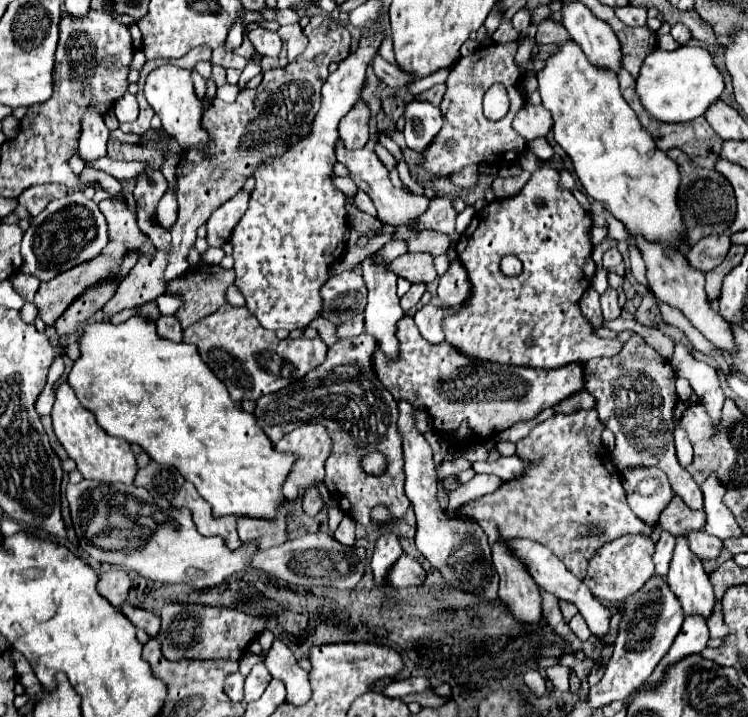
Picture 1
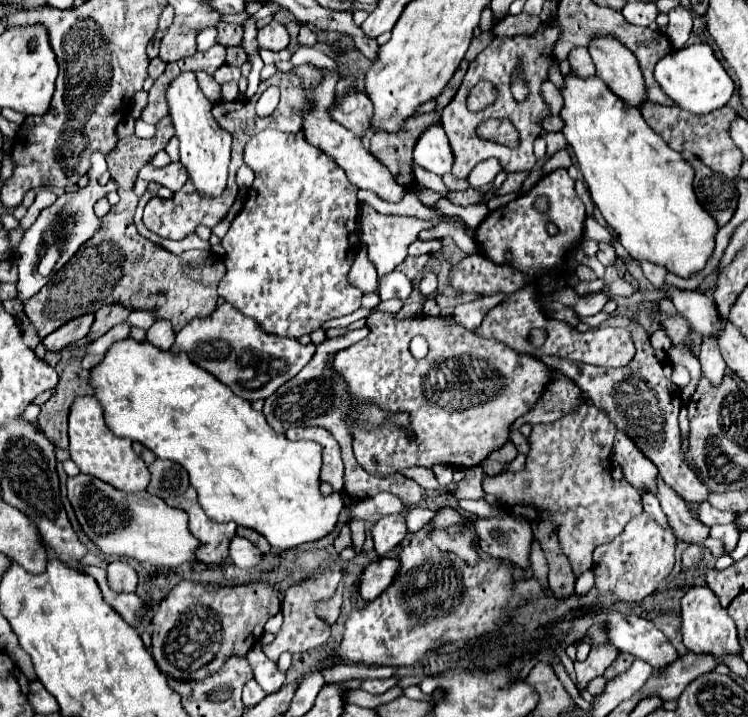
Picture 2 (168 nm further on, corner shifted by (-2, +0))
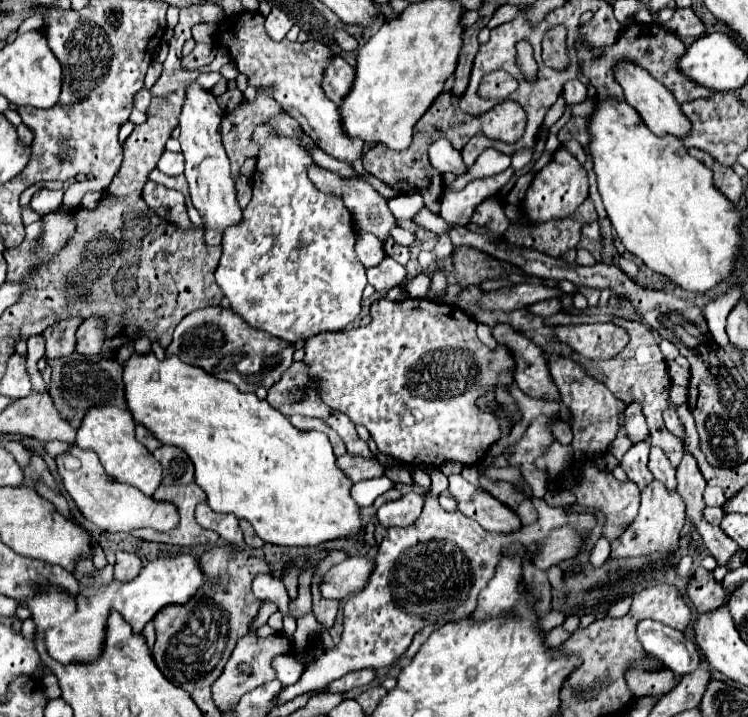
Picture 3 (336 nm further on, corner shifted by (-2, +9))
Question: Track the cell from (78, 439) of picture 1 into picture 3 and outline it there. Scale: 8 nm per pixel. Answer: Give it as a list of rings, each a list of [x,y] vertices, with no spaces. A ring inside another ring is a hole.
[[[101,406],[91,408],[87,416],[81,422],[81,428],[77,430],[77,442],[79,448],[91,448],[97,452],[105,472],[113,476],[119,482],[131,484],[139,488],[143,494],[153,496],[153,492],[161,484],[161,472],[163,468],[153,458],[153,454],[135,438],[135,420],[131,418],[129,410],[121,410],[115,406]]]

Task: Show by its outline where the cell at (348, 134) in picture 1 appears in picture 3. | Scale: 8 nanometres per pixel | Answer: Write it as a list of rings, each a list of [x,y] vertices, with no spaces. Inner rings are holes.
[[[333,54],[331,62],[327,64],[327,70],[323,74],[323,90],[329,100],[335,104],[341,104],[345,94],[351,90],[355,80],[355,68],[347,64],[341,56]]]

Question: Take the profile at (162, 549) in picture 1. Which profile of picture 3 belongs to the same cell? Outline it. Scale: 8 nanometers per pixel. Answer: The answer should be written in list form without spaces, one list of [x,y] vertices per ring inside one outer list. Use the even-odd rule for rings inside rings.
[[[71,446],[69,452],[71,452],[69,456],[73,456],[73,464],[67,460],[67,454],[59,454],[55,458],[57,472],[63,480],[67,494],[75,500],[81,514],[89,522],[99,526],[101,530],[105,530],[105,532],[131,532],[137,528],[153,528],[159,532],[167,532],[179,524],[179,512],[173,504],[155,502],[151,496],[145,496],[139,488],[121,484],[115,478],[111,478],[103,470],[103,466],[93,450],[83,450],[79,446]]]

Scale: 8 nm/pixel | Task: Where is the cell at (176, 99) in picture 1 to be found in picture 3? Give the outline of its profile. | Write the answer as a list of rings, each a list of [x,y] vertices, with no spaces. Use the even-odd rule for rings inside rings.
[[[191,82],[187,88],[187,98],[183,104],[181,112],[181,152],[185,156],[185,178],[189,182],[189,194],[193,200],[193,206],[203,218],[203,230],[205,230],[205,242],[209,246],[219,246],[223,232],[231,226],[237,226],[243,218],[243,210],[237,202],[237,192],[235,192],[235,182],[229,172],[229,158],[223,150],[221,144],[221,118],[223,110],[219,108],[215,96],[197,82]]]

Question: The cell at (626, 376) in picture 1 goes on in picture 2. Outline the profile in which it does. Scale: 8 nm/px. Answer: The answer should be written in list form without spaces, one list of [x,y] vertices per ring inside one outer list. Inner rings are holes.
[[[615,315],[607,321],[609,327],[625,327],[635,343],[635,357],[627,367],[611,369],[611,367],[593,367],[589,363],[575,363],[565,361],[559,357],[539,357],[549,367],[559,369],[565,377],[573,379],[577,387],[583,391],[583,395],[601,411],[611,415],[615,427],[631,437],[631,441],[643,451],[647,459],[655,463],[659,469],[661,479],[679,495],[685,499],[685,503],[703,503],[709,495],[709,489],[703,485],[699,475],[685,465],[683,453],[681,453],[681,435],[679,435],[679,409],[681,409],[681,391],[671,381],[671,359],[665,351],[657,351],[651,341],[649,333],[639,325],[633,323],[627,317]]]

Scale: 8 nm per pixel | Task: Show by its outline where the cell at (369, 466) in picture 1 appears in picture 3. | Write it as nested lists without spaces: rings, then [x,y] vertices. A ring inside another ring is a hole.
[[[379,298],[371,304],[371,322],[367,326],[357,326],[357,328],[351,328],[351,330],[343,330],[343,332],[335,332],[335,334],[319,334],[319,336],[313,336],[313,338],[307,338],[305,342],[305,358],[303,362],[307,362],[307,368],[309,368],[309,378],[315,380],[319,386],[317,386],[317,392],[319,392],[319,398],[323,398],[323,402],[339,412],[345,412],[355,424],[363,424],[371,438],[375,440],[377,448],[381,454],[387,454],[387,456],[393,456],[395,460],[403,462],[405,466],[425,466],[425,468],[439,468],[441,464],[453,460],[453,462],[459,462],[459,464],[465,464],[465,466],[471,466],[471,464],[477,464],[485,454],[487,450],[499,440],[501,436],[501,430],[499,430],[499,422],[493,414],[481,410],[475,400],[485,394],[487,390],[495,390],[497,386],[503,386],[507,388],[511,382],[513,382],[513,356],[511,352],[505,348],[505,346],[497,346],[497,350],[489,350],[485,344],[479,342],[477,334],[475,334],[475,320],[461,312],[459,306],[451,306],[451,304],[441,304],[441,302],[433,302],[433,300],[427,300],[427,298],[407,298],[403,302],[391,302],[387,298]]]

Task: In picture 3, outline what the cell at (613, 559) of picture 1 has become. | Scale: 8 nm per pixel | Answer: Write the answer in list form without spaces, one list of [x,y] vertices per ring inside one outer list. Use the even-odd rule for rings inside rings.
[[[653,480],[647,488],[641,490],[641,508],[637,518],[629,524],[629,528],[613,540],[611,558],[623,556],[645,556],[653,552],[675,552],[679,542],[679,532],[685,524],[685,502],[675,490],[667,490],[659,480]]]

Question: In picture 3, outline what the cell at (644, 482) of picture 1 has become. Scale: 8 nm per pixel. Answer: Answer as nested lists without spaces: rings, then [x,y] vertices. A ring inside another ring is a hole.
[[[631,402],[627,406],[627,410],[625,410],[625,428],[627,428],[627,432],[629,432],[629,436],[631,436],[633,442],[641,442],[641,440],[649,438],[647,422],[643,418],[639,402]]]

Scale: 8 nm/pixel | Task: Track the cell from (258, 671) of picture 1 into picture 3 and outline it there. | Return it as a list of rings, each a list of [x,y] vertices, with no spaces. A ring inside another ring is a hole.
[[[285,654],[273,660],[273,668],[277,672],[277,680],[281,680],[285,686],[291,686],[299,680],[299,674],[303,674],[305,662],[301,662],[293,654]]]

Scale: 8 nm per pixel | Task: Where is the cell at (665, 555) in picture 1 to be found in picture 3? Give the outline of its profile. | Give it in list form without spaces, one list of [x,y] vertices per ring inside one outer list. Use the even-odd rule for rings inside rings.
[[[649,440],[639,442],[639,444],[633,444],[633,446],[629,448],[629,452],[627,452],[627,454],[623,456],[623,460],[621,460],[621,468],[625,470],[627,478],[629,478],[631,482],[635,482],[641,490],[647,486],[647,482],[653,480],[653,474],[651,474],[649,468],[647,468],[649,448],[651,448]]]

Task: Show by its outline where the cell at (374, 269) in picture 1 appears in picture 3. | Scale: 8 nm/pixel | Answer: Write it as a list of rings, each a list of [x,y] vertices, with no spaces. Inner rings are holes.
[[[311,166],[311,170],[307,170],[307,176],[311,178],[311,182],[327,192],[327,194],[335,194],[337,198],[343,200],[343,204],[347,206],[347,210],[351,210],[351,216],[355,218],[355,224],[357,224],[357,230],[359,232],[371,232],[375,234],[377,238],[385,240],[385,236],[389,236],[389,230],[395,226],[395,216],[389,212],[387,208],[387,200],[373,190],[373,186],[365,180],[351,180],[351,178],[345,178],[345,176],[339,176],[331,170],[325,170],[321,166]]]

